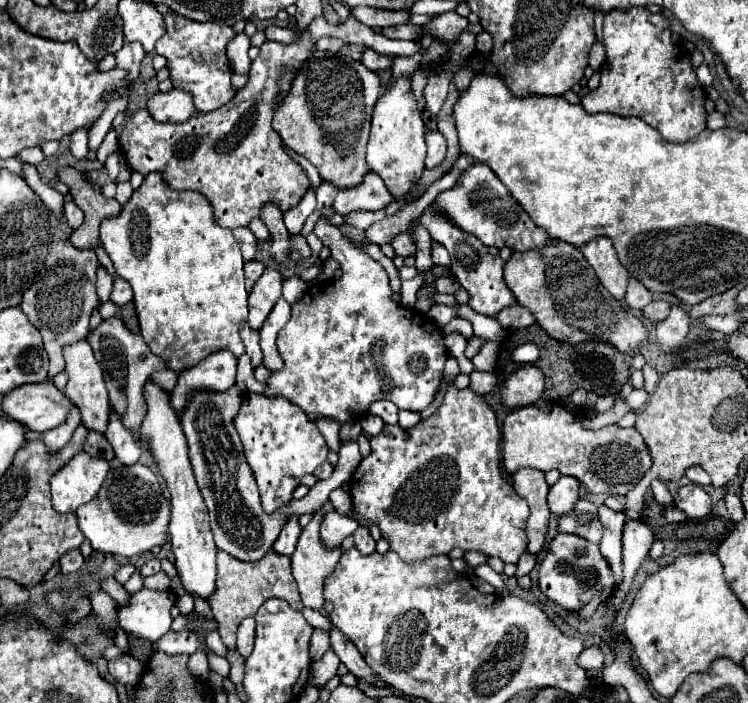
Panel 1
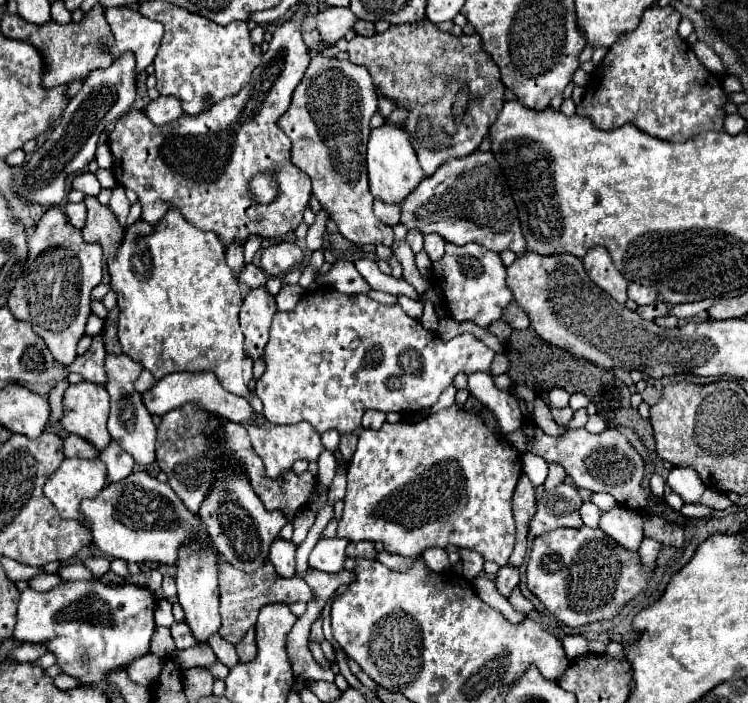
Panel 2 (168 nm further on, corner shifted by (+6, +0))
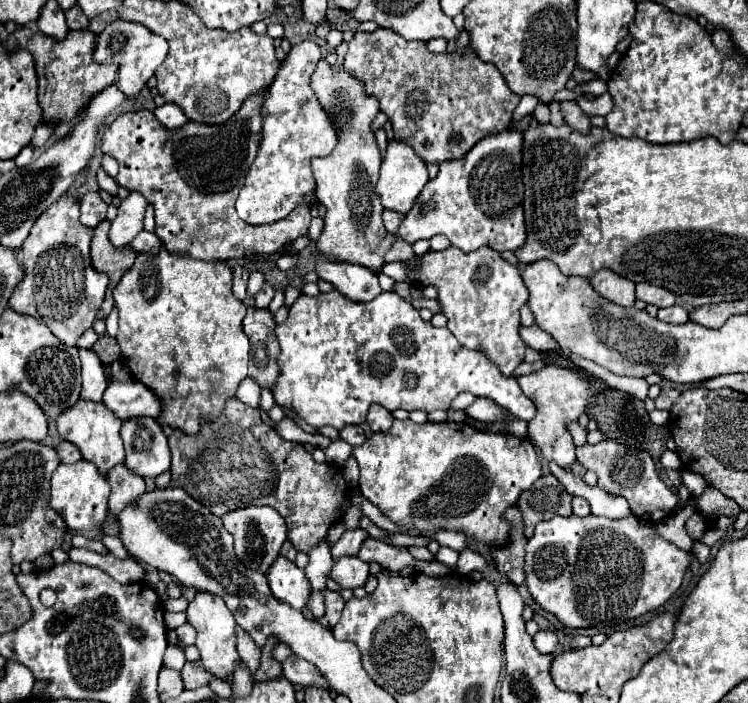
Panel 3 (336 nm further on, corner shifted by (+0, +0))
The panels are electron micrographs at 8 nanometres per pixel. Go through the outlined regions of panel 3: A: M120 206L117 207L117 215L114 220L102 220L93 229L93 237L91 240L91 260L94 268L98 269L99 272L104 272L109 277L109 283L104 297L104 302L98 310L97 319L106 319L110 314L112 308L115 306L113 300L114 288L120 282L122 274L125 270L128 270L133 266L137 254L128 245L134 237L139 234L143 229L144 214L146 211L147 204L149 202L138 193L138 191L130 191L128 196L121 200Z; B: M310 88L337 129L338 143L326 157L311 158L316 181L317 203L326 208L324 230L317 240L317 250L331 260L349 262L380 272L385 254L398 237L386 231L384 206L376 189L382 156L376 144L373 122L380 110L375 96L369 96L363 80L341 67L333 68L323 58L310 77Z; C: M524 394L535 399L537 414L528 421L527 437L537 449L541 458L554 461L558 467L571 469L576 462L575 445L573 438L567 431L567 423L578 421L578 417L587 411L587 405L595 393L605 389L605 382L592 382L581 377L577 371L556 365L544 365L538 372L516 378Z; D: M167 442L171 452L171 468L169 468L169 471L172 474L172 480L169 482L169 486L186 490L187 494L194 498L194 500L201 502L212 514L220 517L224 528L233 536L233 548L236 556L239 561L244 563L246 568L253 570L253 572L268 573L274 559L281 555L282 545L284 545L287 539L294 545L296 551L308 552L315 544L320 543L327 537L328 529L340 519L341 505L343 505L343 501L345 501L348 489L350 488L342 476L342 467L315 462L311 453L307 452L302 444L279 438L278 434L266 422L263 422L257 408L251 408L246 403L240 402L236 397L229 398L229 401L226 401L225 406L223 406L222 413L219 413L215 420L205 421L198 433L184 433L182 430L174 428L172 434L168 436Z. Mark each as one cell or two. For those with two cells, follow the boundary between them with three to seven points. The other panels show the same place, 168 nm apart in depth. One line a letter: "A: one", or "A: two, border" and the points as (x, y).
A: two, border (111, 221), (108, 239), (116, 246), (127, 245)
B: one
C: one
D: two, border (220, 517), (231, 509), (243, 506), (269, 505), (285, 521), (287, 538)

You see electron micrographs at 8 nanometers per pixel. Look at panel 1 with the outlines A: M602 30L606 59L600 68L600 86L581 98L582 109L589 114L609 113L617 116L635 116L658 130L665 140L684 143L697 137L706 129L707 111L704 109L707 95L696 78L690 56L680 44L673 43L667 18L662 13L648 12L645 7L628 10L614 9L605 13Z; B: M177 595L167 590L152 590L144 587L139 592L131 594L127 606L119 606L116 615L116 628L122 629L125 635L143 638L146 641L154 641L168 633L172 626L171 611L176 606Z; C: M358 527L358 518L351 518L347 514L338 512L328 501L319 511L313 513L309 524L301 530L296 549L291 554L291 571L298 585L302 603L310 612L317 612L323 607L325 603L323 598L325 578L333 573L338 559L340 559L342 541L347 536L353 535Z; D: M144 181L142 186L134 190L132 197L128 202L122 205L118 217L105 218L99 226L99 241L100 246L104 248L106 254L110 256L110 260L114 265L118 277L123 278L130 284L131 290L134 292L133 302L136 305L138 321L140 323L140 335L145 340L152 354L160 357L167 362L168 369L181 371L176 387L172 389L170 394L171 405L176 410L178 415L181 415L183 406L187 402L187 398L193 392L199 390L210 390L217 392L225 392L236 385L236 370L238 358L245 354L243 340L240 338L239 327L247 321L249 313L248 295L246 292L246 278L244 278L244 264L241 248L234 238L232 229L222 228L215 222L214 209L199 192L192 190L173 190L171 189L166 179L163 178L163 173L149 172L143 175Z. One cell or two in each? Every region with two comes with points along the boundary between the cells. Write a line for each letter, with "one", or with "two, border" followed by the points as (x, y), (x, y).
A: one
B: one
C: two, border (333, 508), (322, 517), (319, 535), (328, 547), (339, 545)
D: two, border (238, 357), (227, 349), (217, 349), (181, 371)

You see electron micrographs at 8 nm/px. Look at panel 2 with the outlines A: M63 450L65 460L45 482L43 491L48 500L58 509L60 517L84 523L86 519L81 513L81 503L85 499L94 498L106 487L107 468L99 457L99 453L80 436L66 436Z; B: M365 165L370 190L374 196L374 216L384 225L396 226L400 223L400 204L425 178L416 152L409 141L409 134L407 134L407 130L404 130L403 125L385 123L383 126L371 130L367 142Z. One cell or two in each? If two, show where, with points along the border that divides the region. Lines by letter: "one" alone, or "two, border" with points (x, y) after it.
A: two, border (98, 457), (81, 457), (65, 458)
B: two, border (374, 199), (377, 198), (399, 205)

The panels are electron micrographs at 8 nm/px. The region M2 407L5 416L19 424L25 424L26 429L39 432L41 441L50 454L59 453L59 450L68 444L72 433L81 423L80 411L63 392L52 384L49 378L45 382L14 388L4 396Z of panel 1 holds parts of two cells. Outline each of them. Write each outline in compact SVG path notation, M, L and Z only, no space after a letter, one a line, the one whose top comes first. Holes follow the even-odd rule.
M48 378L45 382L14 388L14 390L11 390L10 393L4 396L2 407L5 416L19 424L25 424L26 429L39 432L41 435L47 430L61 426L75 405Z
M74 407L61 426L43 432L41 434L41 441L45 445L47 452L50 454L59 453L59 450L62 450L62 448L68 444L72 433L80 423L80 411L77 407Z

